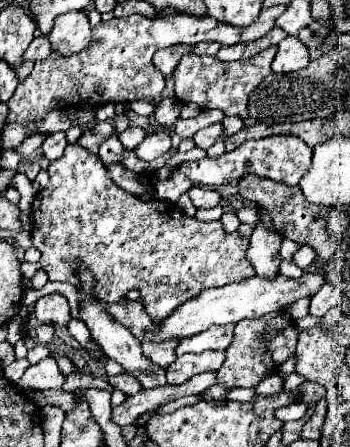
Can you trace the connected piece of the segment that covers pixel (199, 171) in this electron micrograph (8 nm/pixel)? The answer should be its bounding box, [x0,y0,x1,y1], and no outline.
[148,136,312,202]

